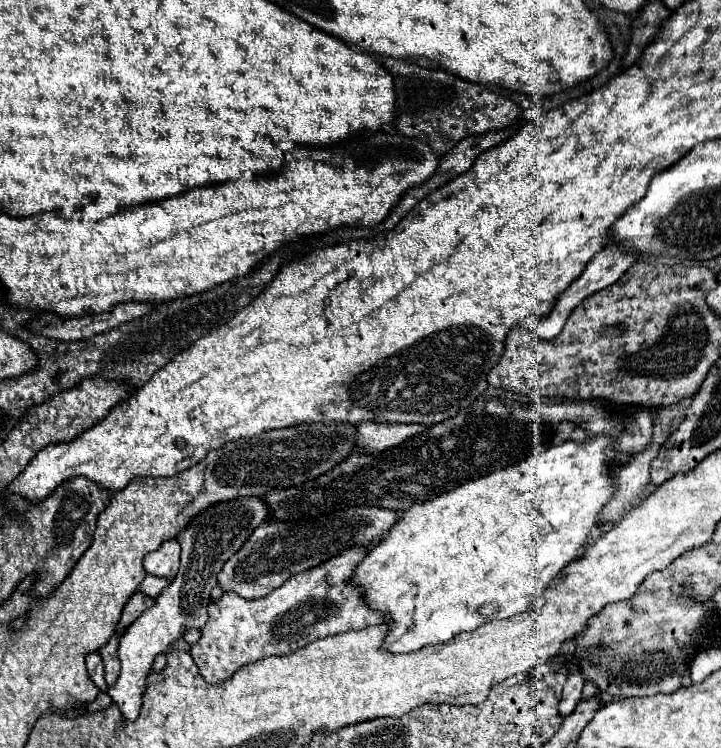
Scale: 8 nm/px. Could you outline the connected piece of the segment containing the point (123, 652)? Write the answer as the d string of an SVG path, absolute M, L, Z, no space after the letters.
M250 496L250 498L236 498L228 502L216 502L208 510L194 516L184 530L176 534L176 540L182 546L180 554L180 570L176 578L166 586L152 608L148 608L120 638L120 664L122 672L114 686L108 688L108 694L116 704L120 704L120 710L126 720L138 718L146 676L152 668L152 662L158 654L166 652L168 646L182 638L184 630L188 628L202 628L204 620L208 618L208 596L210 590L216 586L216 574L220 572L220 566L240 550L240 546L246 542L246 538L270 516L268 504L262 496Z

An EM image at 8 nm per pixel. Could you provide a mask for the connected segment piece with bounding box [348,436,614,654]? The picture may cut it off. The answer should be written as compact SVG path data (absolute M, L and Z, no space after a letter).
M594 436L594 438L590 438L588 442L584 442L584 444L576 444L576 442L564 442L564 444L560 444L560 446L552 446L552 448L548 448L546 452L542 452L542 454L536 454L536 456L530 456L530 458L526 458L524 462L518 462L516 466L508 466L508 468L504 468L504 470L496 470L494 474L488 474L488 476L484 476L484 478L480 478L480 480L472 480L472 482L466 482L464 486L458 486L456 490L452 490L452 492L446 492L446 494L442 494L442 496L438 496L438 498L434 498L434 500L428 500L428 502L422 502L422 504L416 504L416 506L412 506L410 510L406 510L404 512L404 516L400 518L400 522L396 522L392 528L390 528L390 532L388 532L388 536L384 536L378 544L374 544L368 552L366 552L366 556L354 566L354 574L350 576L350 584L354 584L356 588L360 588L360 592L364 592L364 602L366 602L366 606L368 608L372 608L372 610L378 610L378 612L382 612L384 614L384 622L386 622L386 626L388 626L388 634L386 634L386 638L384 638L384 644L382 644L382 648L386 648L388 652L394 652L394 654L400 654L400 652L416 652L416 650L420 650L420 648L424 648L424 646L430 646L430 644L440 644L440 642L448 642L448 640L452 640L456 634L460 634L460 632L468 632L468 630L476 630L478 626L482 626L484 622L492 622L492 620L500 620L500 618L510 618L510 616L514 616L514 614L520 614L522 610L528 610L530 608L530 604L538 598L538 596L542 596L544 594L544 590L560 576L560 578L564 578L562 576L562 570L570 564L570 562L574 562L576 558L578 558L578 554L584 550L584 544L586 544L586 538L588 538L588 534L590 534L590 530L594 528L594 524L598 522L598 512L600 512L600 508L614 496L614 472L610 472L608 468L606 468L606 460L608 460L608 456L604 454L604 450L608 448L612 444L612 438L608 438L608 436Z

